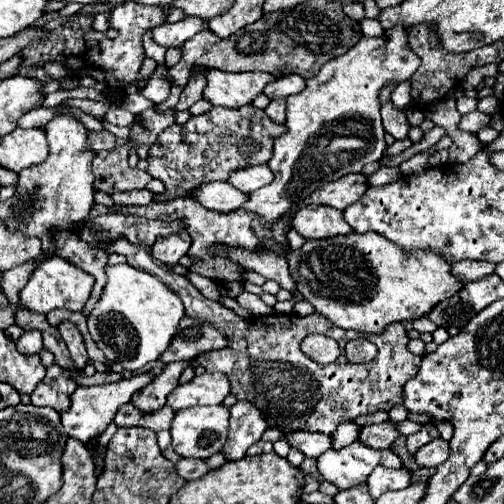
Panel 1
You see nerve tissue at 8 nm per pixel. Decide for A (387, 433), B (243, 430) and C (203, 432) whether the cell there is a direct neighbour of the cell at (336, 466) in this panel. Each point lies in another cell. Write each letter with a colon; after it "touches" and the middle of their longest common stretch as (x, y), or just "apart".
A: touches (372, 447)
B: apart
C: apart

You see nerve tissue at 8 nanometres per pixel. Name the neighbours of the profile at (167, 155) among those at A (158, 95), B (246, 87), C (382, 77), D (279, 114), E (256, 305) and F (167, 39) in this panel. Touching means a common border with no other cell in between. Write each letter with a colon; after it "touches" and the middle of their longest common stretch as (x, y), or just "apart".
A: apart
B: touches (230, 107)
C: touches (276, 139)
D: touches (272, 119)
E: apart
F: apart

